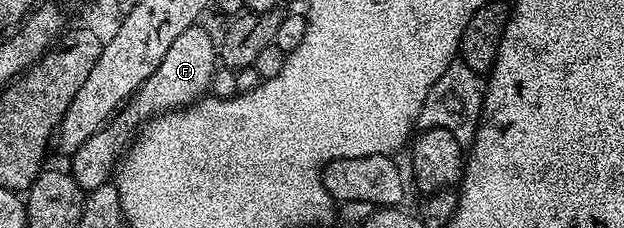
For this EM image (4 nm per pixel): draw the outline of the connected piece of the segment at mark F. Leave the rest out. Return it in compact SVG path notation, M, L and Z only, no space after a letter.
M203 25L186 29L170 45L166 57L150 73L150 77L138 88L126 106L115 116L116 131L112 125L105 125L98 133L86 137L76 151L71 152L72 167L70 174L84 192L98 189L98 185L109 182L118 166L118 160L127 152L138 128L155 115L189 106L209 94L212 74L218 68L218 43Z

